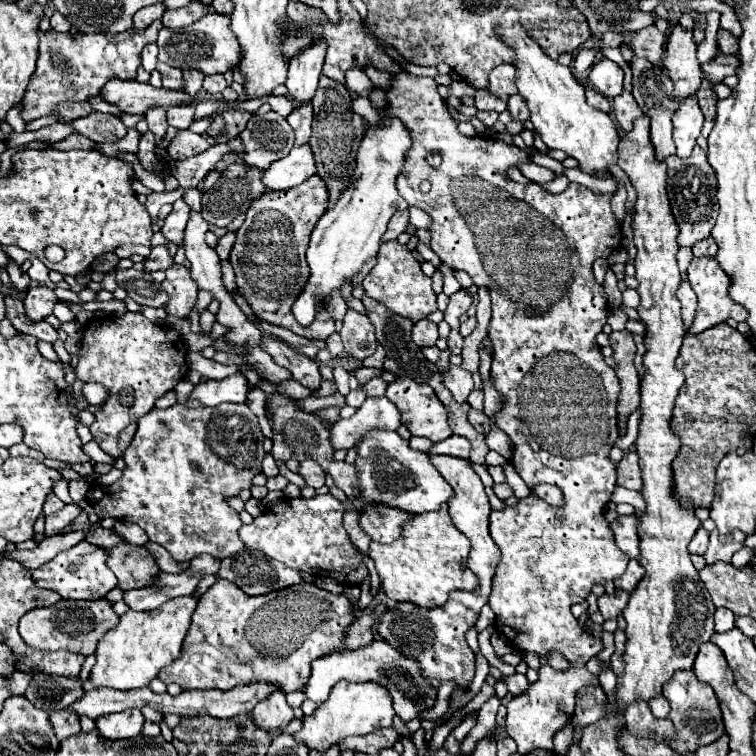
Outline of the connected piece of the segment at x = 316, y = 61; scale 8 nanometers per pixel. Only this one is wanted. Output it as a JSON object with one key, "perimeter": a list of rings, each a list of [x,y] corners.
{"perimeter":[[[314,42],[310,48],[294,56],[294,60],[290,62],[286,88],[296,106],[308,104],[314,98],[316,88],[318,88],[318,78],[322,72],[322,64],[324,64],[324,54],[326,50],[322,48],[322,44]]]}

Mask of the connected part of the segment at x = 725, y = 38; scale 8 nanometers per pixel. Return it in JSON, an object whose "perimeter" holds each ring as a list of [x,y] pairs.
{"perimeter":[[[718,30],[718,48],[722,54],[736,54],[738,40],[728,30]]]}

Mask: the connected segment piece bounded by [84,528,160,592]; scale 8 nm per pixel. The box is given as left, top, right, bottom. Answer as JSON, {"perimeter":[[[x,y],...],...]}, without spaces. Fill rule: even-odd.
{"perimeter":[[[90,530],[84,540],[106,550],[106,566],[116,574],[118,588],[122,592],[132,588],[148,588],[160,574],[154,556],[144,546],[126,542],[114,530]]]}

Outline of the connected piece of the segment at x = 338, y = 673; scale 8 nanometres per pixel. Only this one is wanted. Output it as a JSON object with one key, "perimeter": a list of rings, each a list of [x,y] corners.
{"perimeter":[[[374,640],[368,646],[356,648],[356,650],[340,650],[332,652],[328,656],[322,656],[312,662],[312,672],[308,678],[308,684],[304,686],[304,694],[316,702],[322,704],[328,700],[330,690],[334,688],[336,682],[348,680],[348,682],[376,682],[384,686],[394,702],[394,712],[400,716],[404,722],[410,722],[412,718],[418,716],[418,712],[430,710],[436,704],[436,690],[428,684],[426,678],[422,678],[418,660],[410,660],[402,656],[396,648],[390,648],[384,640]]]}

